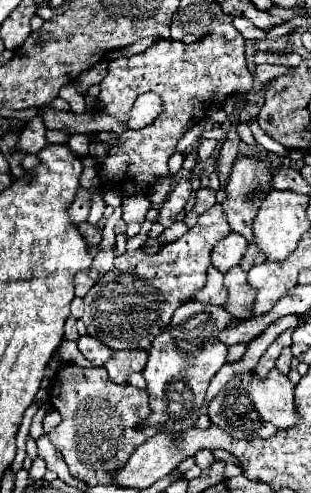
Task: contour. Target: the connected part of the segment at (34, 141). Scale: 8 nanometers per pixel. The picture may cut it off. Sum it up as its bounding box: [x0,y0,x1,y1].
[18,111,48,154]

